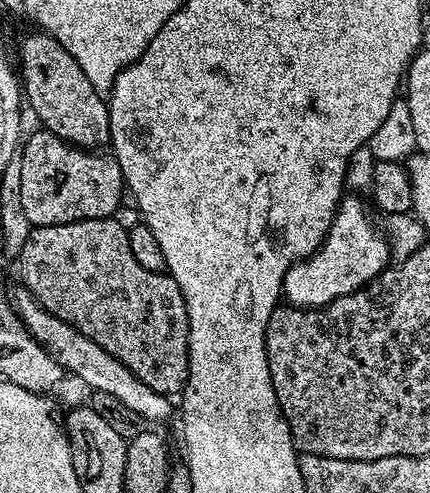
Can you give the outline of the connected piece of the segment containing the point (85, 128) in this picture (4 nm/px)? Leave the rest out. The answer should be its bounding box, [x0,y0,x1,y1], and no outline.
[19,30,111,150]

